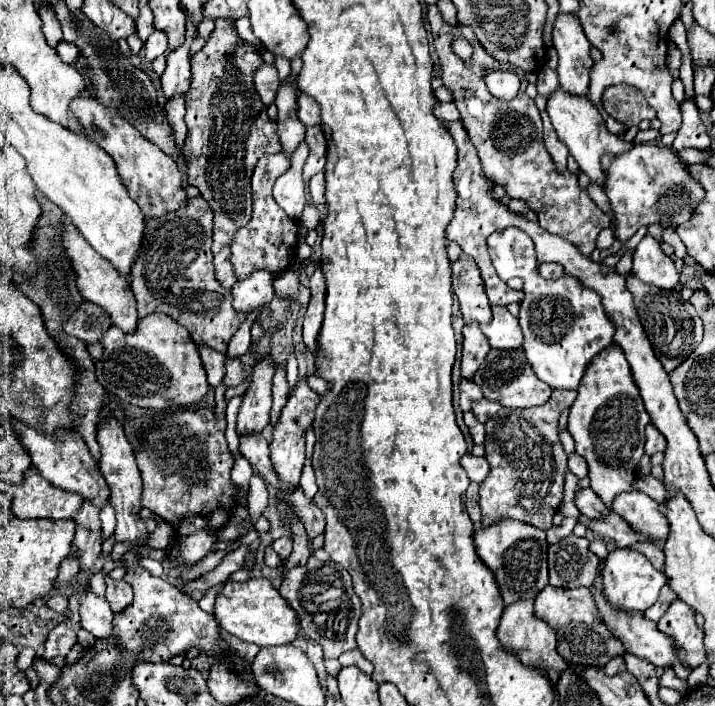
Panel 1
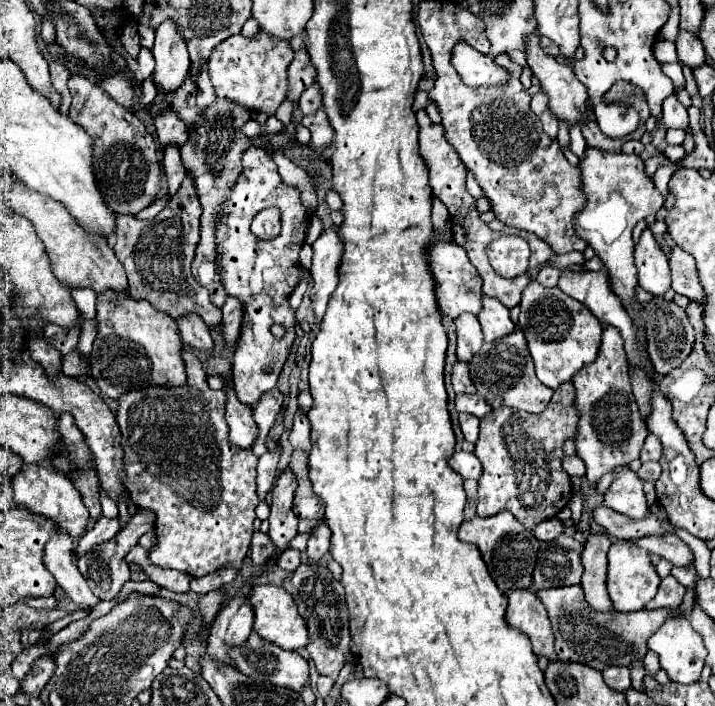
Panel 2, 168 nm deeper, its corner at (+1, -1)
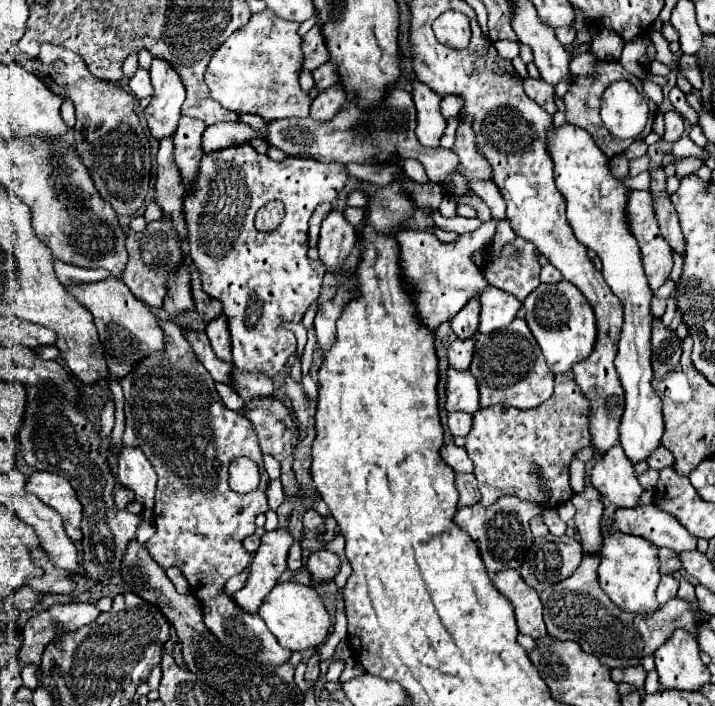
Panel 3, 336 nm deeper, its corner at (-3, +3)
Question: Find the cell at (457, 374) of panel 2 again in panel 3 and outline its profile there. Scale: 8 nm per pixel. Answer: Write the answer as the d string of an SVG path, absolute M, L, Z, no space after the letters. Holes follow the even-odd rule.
M455 339L449 345L449 365L455 371L467 371L471 365L471 359L473 359L473 341L471 339L467 339L467 341Z

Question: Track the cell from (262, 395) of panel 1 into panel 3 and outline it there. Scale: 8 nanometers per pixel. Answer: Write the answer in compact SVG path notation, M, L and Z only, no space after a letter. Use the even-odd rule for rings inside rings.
M235 145L235 147L227 147L227 149L219 149L219 151L213 151L209 155L203 157L203 165L199 169L199 181L195 183L195 193L187 195L183 199L183 213L185 213L185 221L187 221L187 235L189 235L189 241L191 241L191 253L189 257L193 259L195 267L199 269L201 273L201 281L203 281L203 291L207 291L211 297L219 299L223 303L223 313L227 315L227 321L229 321L229 329L231 329L231 345L233 345L233 365L235 369L239 371L255 371L255 373L263 373L265 377L275 377L289 361L289 357L295 353L295 347L297 347L297 339L295 335L289 331L289 329L283 329L283 323L289 321L291 323L301 323L303 321L303 315L305 311L311 307L311 303L317 301L319 297L319 289L321 289L321 281L323 281L323 275L325 275L325 269L323 269L323 263L321 261L311 261L307 257L307 223L315 211L317 205L321 203L333 203L339 195L339 191L343 189L347 181L347 171L345 171L345 165L341 163L321 163L321 161L313 161L313 159L301 159L301 157L289 157L285 161L273 161L269 159L267 155L259 155L251 145ZM273 199L279 199L285 203L285 217L279 225L279 229L271 231L271 233L261 233L255 229L253 221L255 221L255 213L269 201Z

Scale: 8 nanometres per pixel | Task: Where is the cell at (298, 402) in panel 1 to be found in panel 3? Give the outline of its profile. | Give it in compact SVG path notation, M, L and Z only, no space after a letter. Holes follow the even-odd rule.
M277 527L261 537L261 547L253 555L249 579L243 589L233 595L233 601L247 613L257 613L267 593L287 569L287 553L293 545L289 527Z

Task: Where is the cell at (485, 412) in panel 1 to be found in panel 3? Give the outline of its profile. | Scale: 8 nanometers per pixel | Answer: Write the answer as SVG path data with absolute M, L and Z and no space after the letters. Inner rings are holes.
M449 369L447 379L447 411L465 411L465 413L477 413L481 409L479 405L479 387L471 373L455 373L455 369Z

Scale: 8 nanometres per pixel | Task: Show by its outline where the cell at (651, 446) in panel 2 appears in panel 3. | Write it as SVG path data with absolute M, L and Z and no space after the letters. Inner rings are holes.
M659 445L659 447L647 457L647 463L649 463L649 467L653 467L653 469L663 469L663 467L667 467L667 465L673 463L673 455L671 455L663 445Z

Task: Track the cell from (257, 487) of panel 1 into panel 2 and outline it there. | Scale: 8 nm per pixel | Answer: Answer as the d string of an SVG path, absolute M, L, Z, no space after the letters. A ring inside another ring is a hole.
M277 389L267 391L259 399L259 405L253 405L253 417L255 417L255 423L259 425L259 435L252 447L252 451L258 458L267 452L265 447L267 433L271 431L271 427L275 423L275 417L281 411L281 405L283 405L283 395Z

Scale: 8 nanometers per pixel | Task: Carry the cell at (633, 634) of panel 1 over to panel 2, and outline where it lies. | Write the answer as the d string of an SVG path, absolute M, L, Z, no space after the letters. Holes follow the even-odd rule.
M591 533L583 545L581 587L585 591L587 603L595 611L613 611L607 589L605 589L609 547L611 547L611 539L603 535L595 535L595 533Z

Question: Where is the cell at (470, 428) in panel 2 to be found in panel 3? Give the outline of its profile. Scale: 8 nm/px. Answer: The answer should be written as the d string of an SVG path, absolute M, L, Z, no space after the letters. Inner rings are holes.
M457 411L457 413L449 413L449 429L455 437L467 437L469 431L473 427L473 415Z

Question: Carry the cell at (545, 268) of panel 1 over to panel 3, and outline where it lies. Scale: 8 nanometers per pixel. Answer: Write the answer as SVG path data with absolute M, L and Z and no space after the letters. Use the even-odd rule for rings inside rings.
M545 265L541 269L541 283L559 283L563 277L553 265Z

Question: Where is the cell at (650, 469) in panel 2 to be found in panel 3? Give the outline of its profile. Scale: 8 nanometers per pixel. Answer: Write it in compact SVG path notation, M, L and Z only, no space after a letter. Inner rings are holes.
M647 469L643 475L639 475L639 483L641 483L647 491L653 491L653 489L655 489L657 479L659 479L659 471L655 471L655 469Z

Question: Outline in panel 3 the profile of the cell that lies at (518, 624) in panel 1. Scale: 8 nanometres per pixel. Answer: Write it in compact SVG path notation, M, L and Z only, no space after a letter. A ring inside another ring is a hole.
M505 569L497 573L493 585L513 603L519 633L531 635L533 639L541 639L547 635L545 621L543 621L543 605L539 601L539 593L531 589L519 573L513 569Z

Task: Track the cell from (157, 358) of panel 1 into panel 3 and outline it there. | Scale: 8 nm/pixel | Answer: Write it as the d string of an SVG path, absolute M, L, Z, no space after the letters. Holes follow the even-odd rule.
M107 277L97 283L87 285L75 285L69 289L69 293L91 311L95 319L95 327L99 331L99 341L103 345L109 377L123 379L131 373L135 365L139 365L147 355L159 353L165 349L165 331L159 325L159 317L143 305L135 295L123 285L121 279Z

